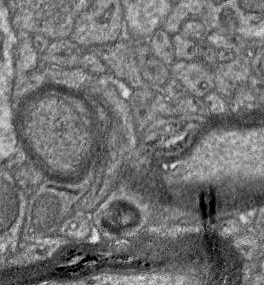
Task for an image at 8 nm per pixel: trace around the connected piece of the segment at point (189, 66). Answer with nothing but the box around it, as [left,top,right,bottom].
[169,60,215,98]

